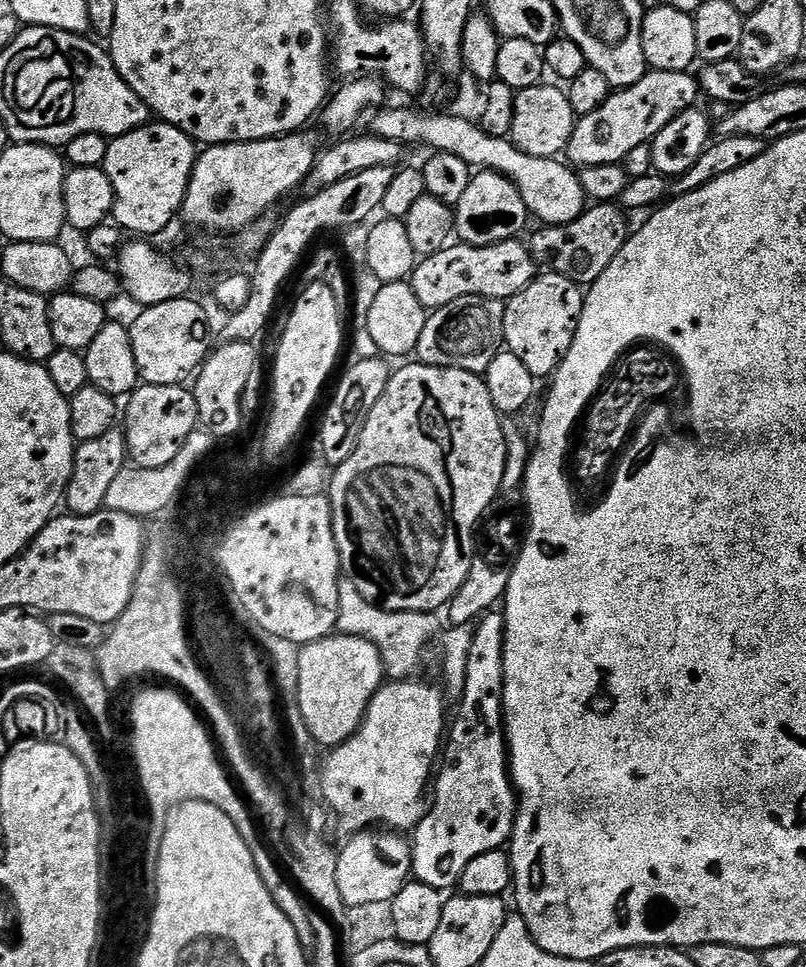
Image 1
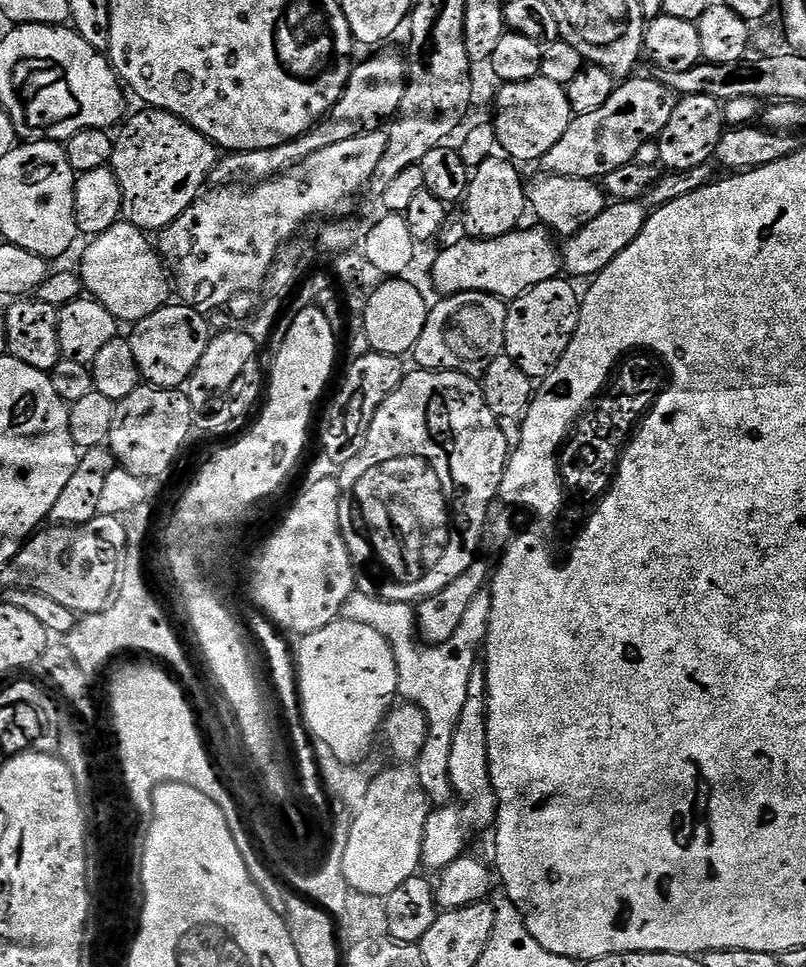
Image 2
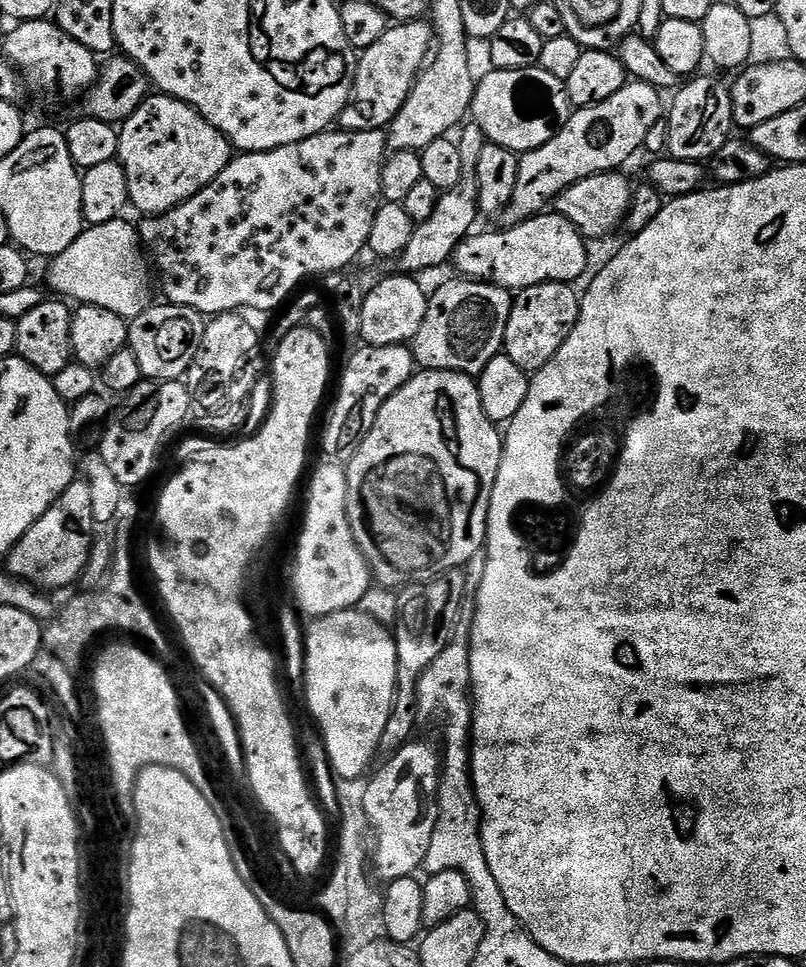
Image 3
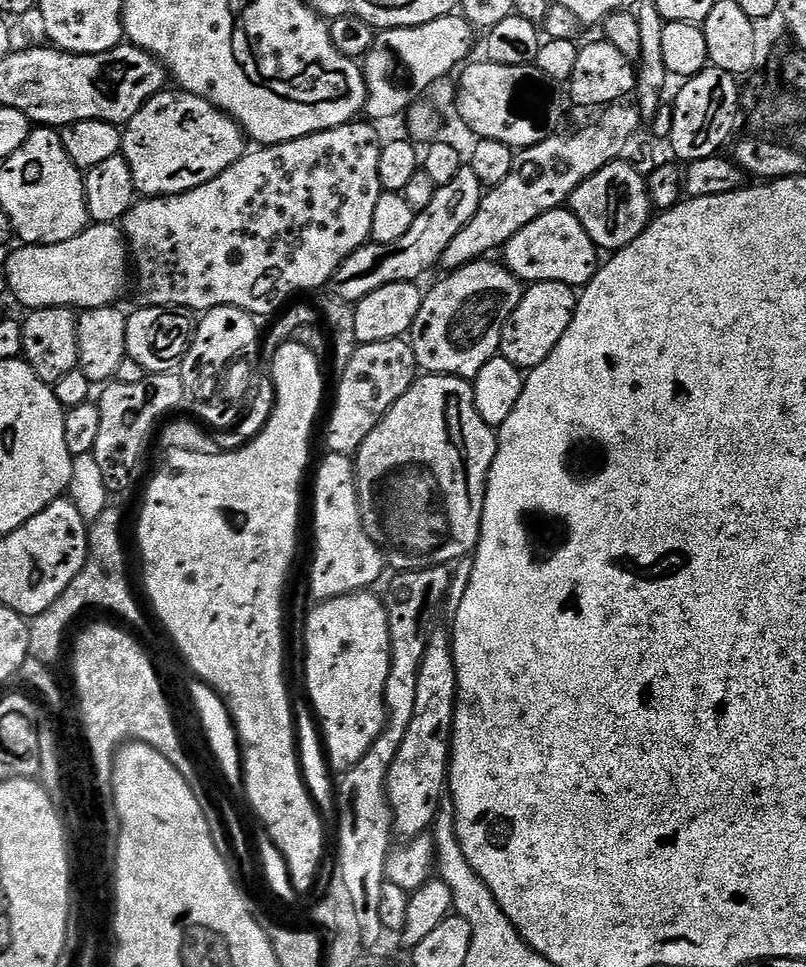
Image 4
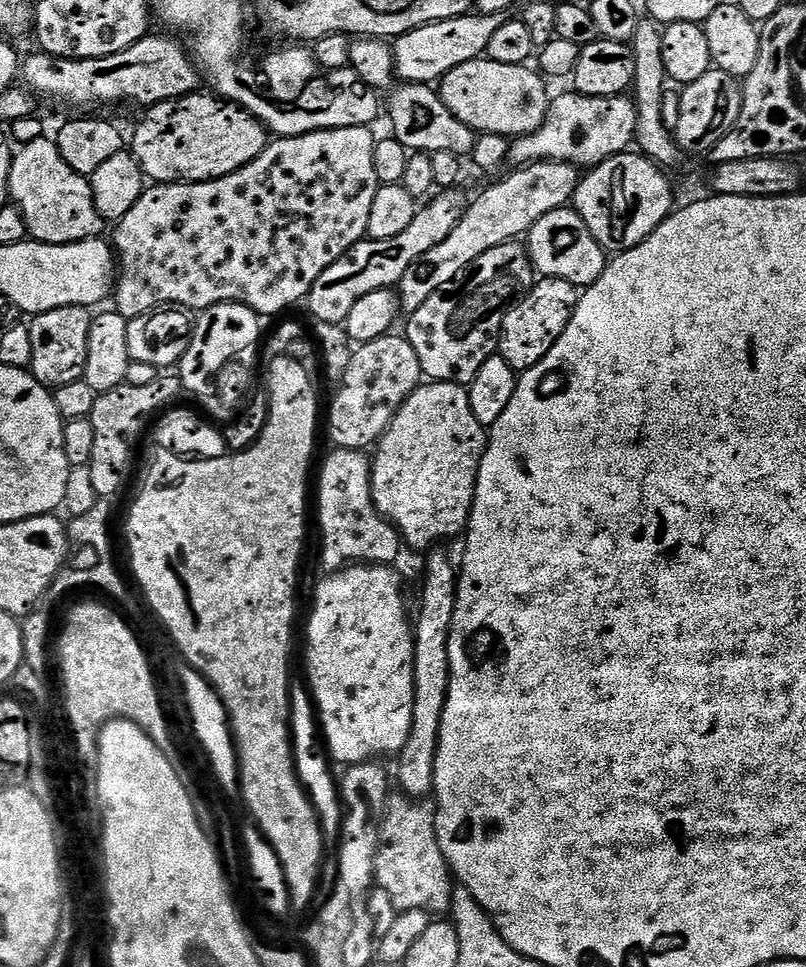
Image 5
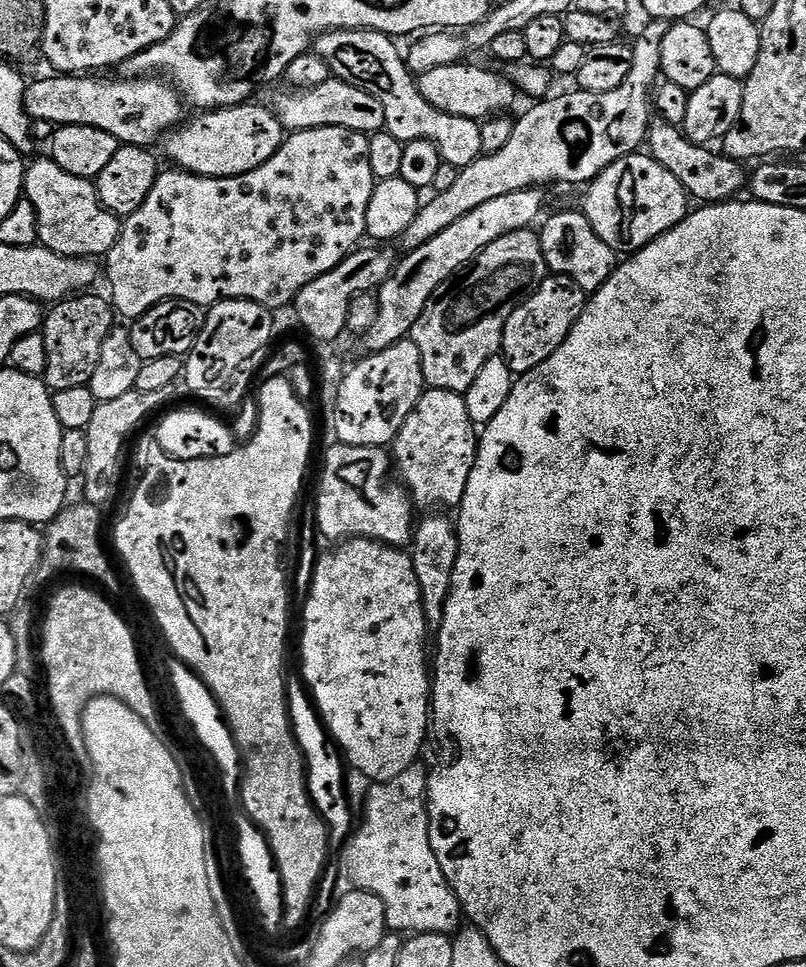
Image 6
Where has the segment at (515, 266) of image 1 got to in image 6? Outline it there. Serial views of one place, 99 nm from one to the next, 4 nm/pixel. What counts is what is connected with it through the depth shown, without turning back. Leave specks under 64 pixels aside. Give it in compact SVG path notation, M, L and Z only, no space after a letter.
M583 211L556 212L548 221L546 220L543 221L544 229L539 229L538 235L542 242L542 254L549 269L557 276L565 276L578 282L578 286L582 286L586 294L597 292L616 269L618 253L606 246L606 242L602 242L598 234L594 234L594 226L590 226Z

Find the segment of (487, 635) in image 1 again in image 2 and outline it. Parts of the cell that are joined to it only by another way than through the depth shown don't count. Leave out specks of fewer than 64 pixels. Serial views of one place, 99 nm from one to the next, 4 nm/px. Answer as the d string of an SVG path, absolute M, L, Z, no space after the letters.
M477 666L470 674L470 694L466 694L466 707L458 727L454 730L454 743L450 750L450 782L455 802L449 802L429 811L426 834L422 842L422 864L433 868L436 874L452 867L469 851L468 843L479 832L484 832L496 823L496 792L488 769L488 686L483 667Z

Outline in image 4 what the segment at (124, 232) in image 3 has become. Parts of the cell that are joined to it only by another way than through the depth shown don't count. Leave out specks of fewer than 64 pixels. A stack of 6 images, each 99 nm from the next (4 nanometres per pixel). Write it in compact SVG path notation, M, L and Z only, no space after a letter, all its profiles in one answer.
M92 224L85 228L82 234L70 238L70 242L58 242L57 244L29 244L27 246L17 247L17 252L9 251L8 265L3 265L2 271L8 276L8 292L16 295L18 303L24 307L24 310L34 308L71 308L73 310L83 310L85 308L106 308L117 303L116 300L124 292L128 280L130 284L130 249L127 240L124 239L123 231L116 224Z

